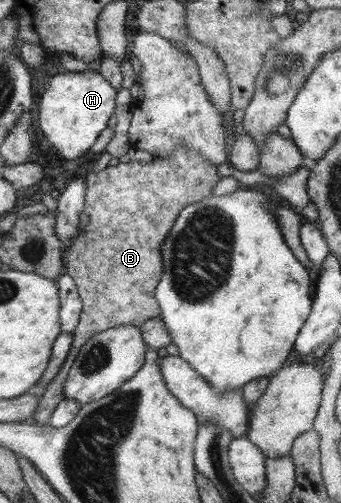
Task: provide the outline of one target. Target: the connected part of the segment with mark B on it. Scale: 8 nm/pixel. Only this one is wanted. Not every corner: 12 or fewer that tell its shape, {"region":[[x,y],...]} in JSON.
{"region":[[178,144],[87,170],[63,256],[82,311],[39,399],[49,425],[89,338],[160,316],[162,242],[218,165]]}

